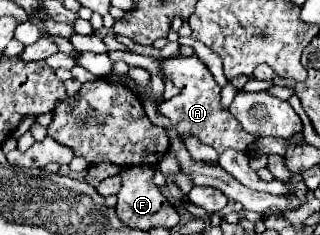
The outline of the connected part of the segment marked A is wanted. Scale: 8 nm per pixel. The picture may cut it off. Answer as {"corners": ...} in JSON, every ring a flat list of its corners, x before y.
{"corners":[[175,56,175,58,165,58,161,60,161,74,163,78,171,80,175,86,181,86,181,94,173,98,173,102,161,102,157,108,163,116,167,116,171,120,171,126,181,134,195,134,195,138,199,138,201,142,213,146,219,154,227,148,235,148,235,150,247,150,247,142,253,142,255,136,247,134,241,124,233,118,231,112,223,110,219,104,219,92,221,88,217,86,213,74,209,72,209,68,197,58,197,56]]}

